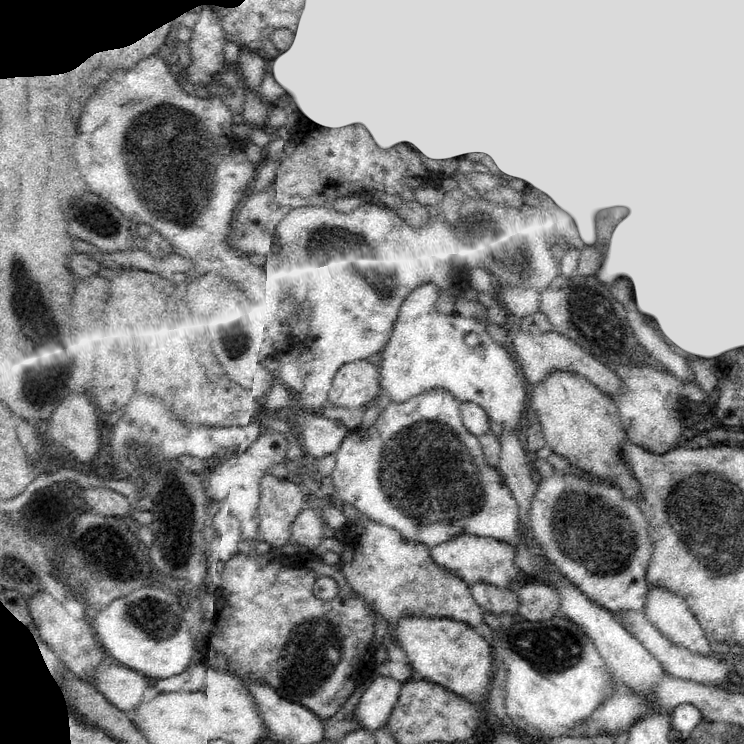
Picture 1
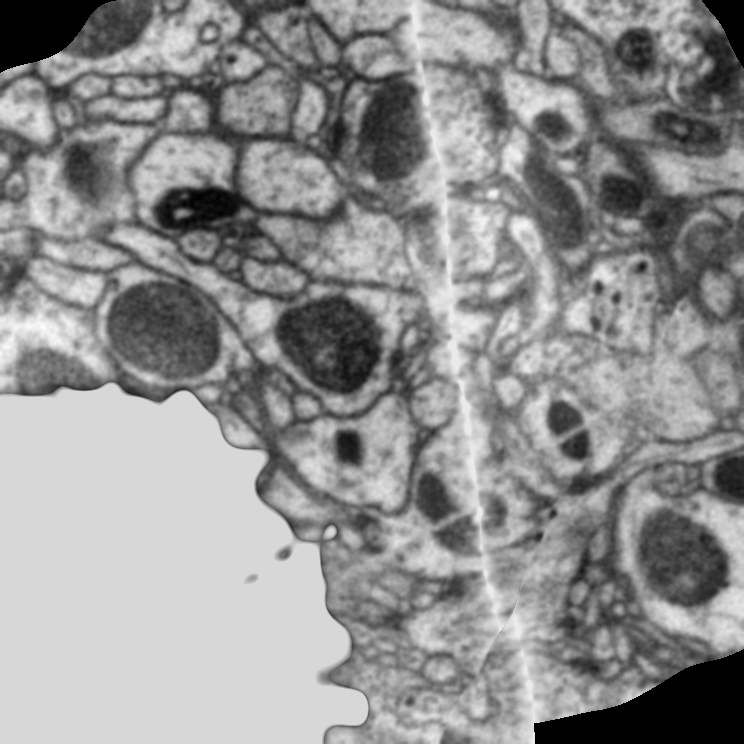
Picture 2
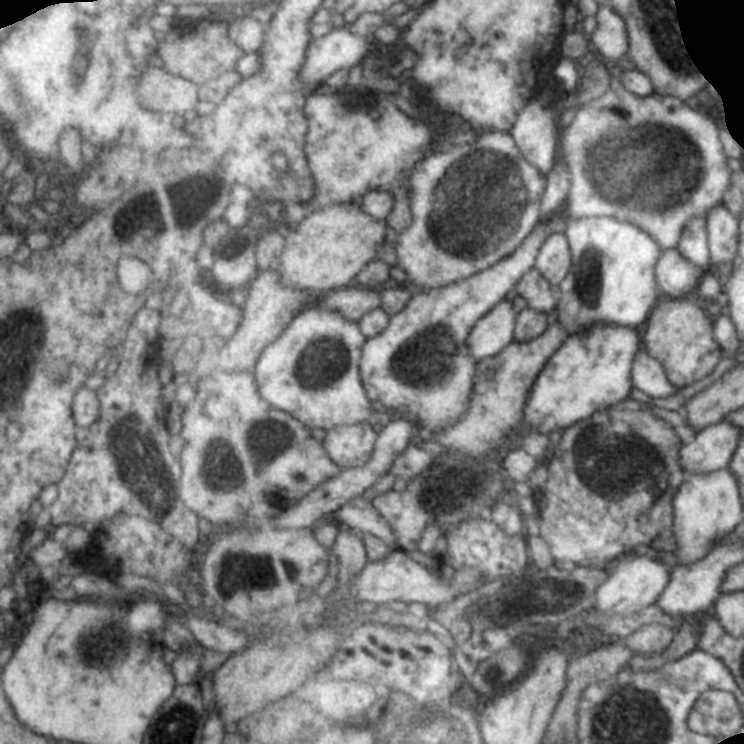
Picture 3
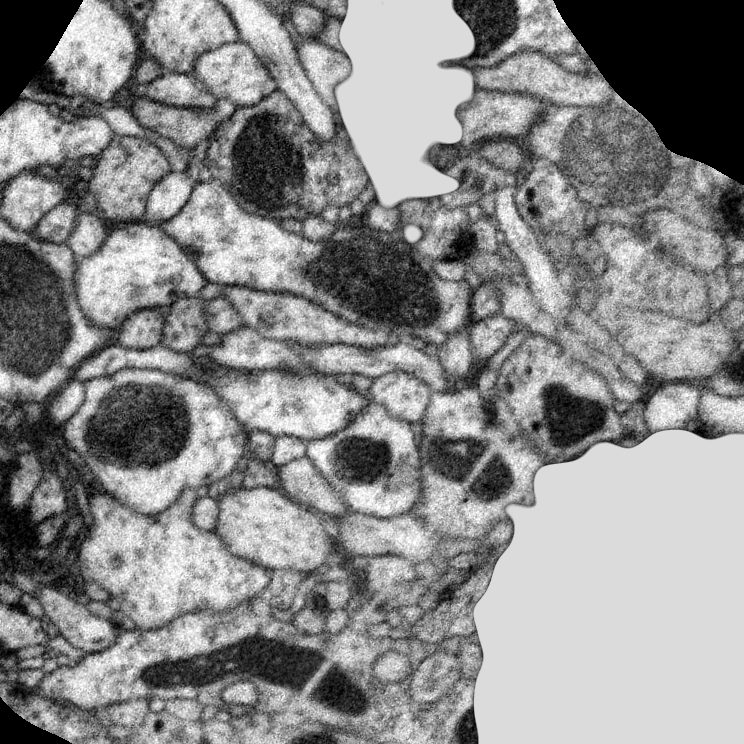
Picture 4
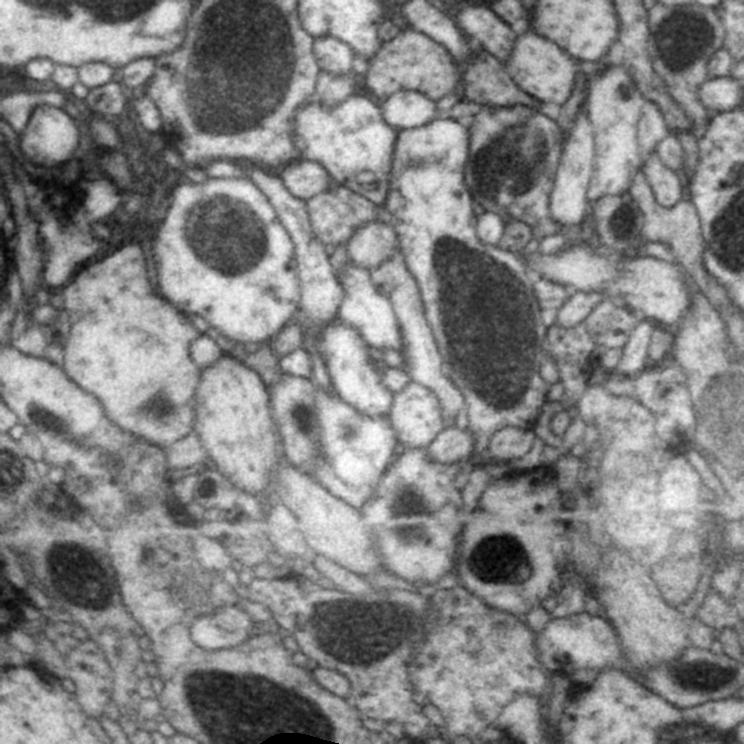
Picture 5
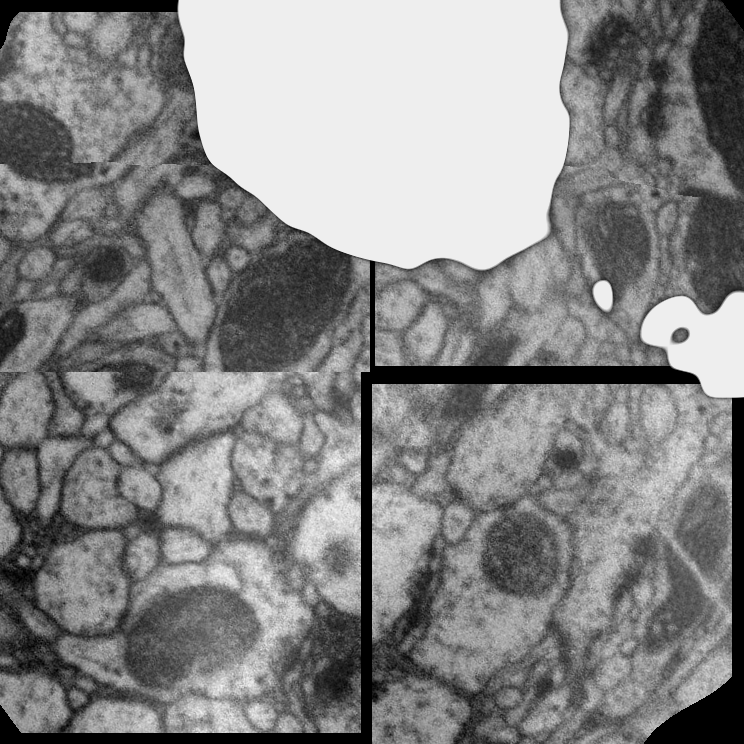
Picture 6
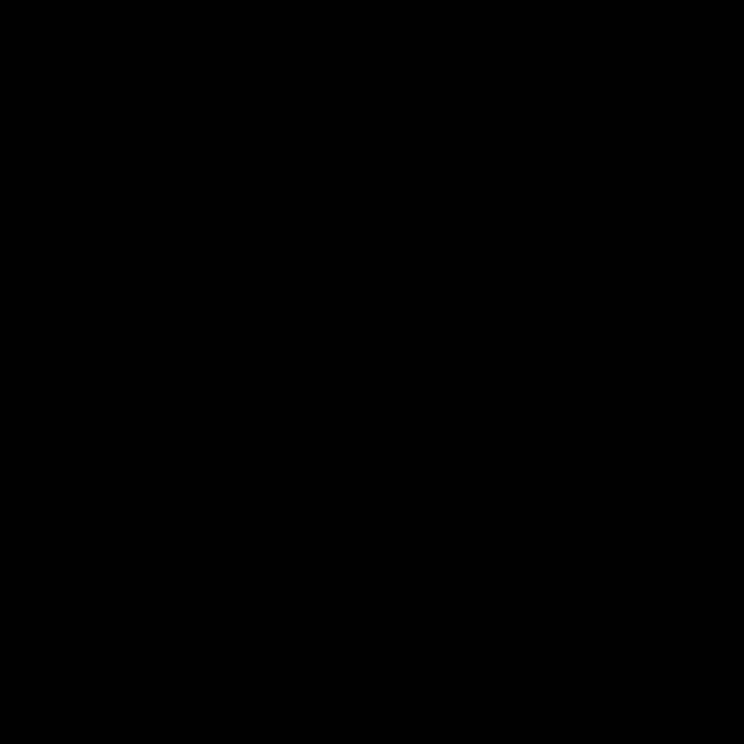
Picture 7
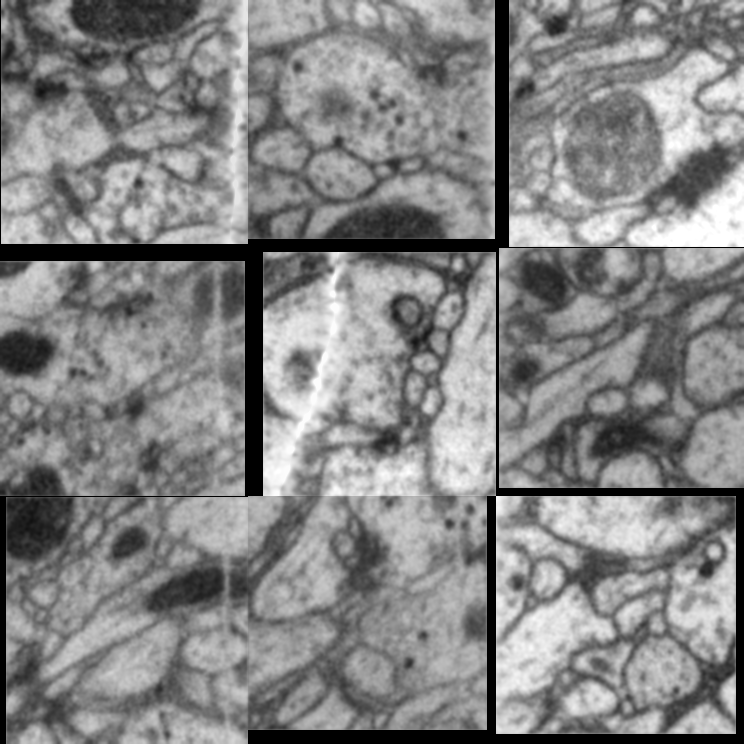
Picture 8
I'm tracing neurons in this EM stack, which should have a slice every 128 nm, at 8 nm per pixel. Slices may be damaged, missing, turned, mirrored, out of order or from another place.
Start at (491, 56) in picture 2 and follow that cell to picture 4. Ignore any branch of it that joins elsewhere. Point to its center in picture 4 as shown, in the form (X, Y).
(233, 70)

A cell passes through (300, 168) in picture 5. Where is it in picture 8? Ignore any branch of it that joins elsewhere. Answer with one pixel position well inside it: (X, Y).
(550, 577)

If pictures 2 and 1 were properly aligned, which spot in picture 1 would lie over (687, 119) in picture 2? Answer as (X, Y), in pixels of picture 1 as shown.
(28, 587)

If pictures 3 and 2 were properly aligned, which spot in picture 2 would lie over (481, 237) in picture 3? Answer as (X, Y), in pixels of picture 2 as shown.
(199, 324)

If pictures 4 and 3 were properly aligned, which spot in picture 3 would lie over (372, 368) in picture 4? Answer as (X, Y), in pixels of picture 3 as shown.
(387, 433)

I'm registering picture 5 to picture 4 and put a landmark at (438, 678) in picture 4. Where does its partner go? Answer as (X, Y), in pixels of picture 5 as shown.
(224, 626)

